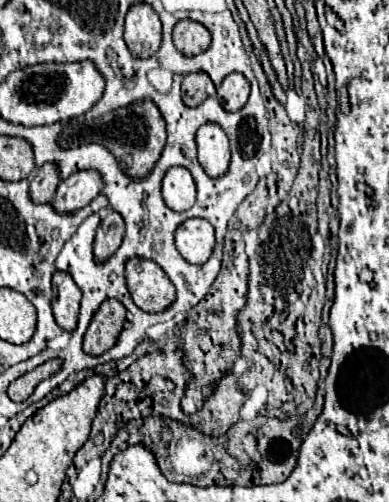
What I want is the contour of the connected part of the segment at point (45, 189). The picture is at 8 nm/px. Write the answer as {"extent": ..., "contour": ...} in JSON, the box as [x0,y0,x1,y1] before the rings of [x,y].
{"extent":[30,162,60,202],"contour":[[[46,162],[44,166],[36,168],[36,172],[30,176],[30,196],[34,202],[50,202],[56,194],[56,188],[60,184],[60,172],[56,164]]]}

